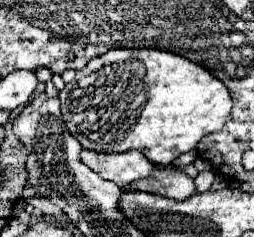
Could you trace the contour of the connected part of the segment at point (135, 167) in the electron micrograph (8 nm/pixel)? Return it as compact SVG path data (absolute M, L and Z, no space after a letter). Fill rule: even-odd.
M84 149L80 159L88 163L92 171L96 171L102 179L114 181L118 187L126 187L136 179L144 179L156 169L154 163L148 163L140 151L124 151L124 153L96 153Z

